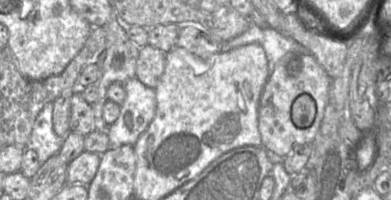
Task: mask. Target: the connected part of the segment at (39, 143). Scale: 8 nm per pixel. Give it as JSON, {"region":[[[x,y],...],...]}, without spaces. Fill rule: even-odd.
{"region":[[[53,102],[47,103],[34,121],[30,140],[26,148],[33,149],[41,164],[57,154],[64,142],[53,129]]]}

